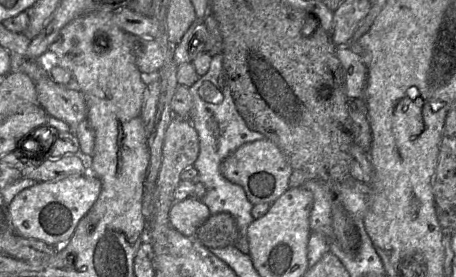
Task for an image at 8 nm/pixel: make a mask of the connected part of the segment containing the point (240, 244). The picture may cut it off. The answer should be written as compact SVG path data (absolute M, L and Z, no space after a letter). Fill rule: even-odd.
M221 53L211 57L207 73L198 78L189 88L189 92L193 101L189 121L195 128L199 141L198 156L193 165L198 173L198 180L194 183L200 182L205 186L206 193L201 202L208 207L210 215L227 212L234 217L239 231L234 246L242 253L248 254L247 229L254 221L251 215L254 205L249 202L244 189L240 185L228 181L221 174L220 165L228 155L244 144L266 138L263 134L250 130L238 113L225 80Z

